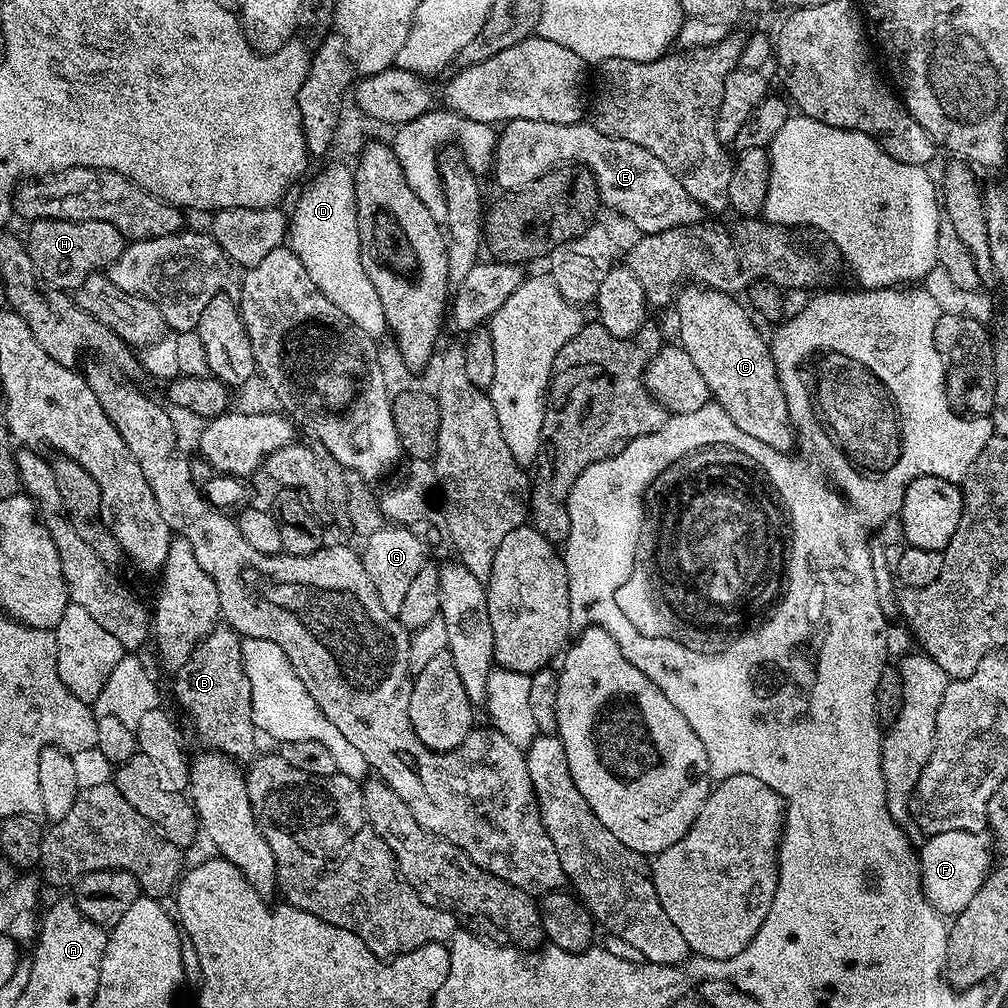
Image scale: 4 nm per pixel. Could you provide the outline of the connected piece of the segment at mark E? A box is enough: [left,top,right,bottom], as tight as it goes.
[494,120,705,234]

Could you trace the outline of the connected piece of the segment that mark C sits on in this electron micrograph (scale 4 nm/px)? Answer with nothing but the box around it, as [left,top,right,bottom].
[674,287,794,453]

